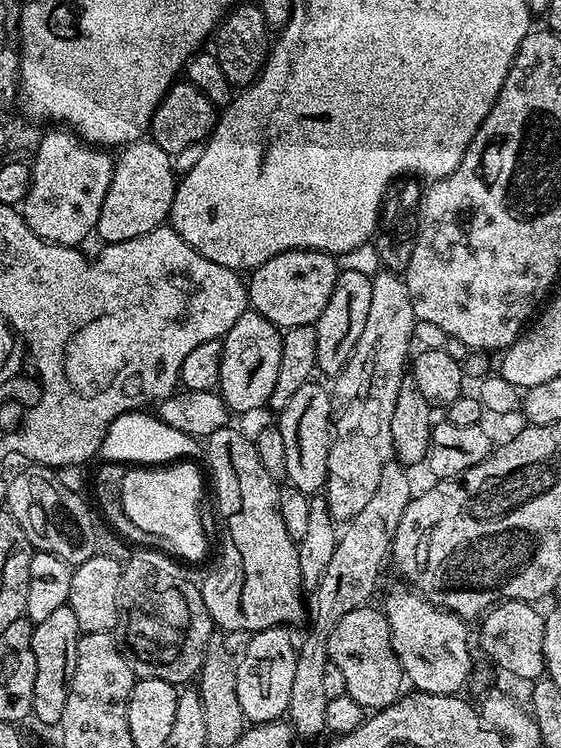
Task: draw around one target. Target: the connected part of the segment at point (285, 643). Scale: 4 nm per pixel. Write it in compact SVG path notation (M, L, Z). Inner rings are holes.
M287 627L267 628L261 632L251 633L247 637L248 645L244 653L235 661L236 681L238 682L238 706L242 706L242 714L249 725L268 724L271 720L280 720L290 706L290 689L293 687L294 668L297 655L297 645Z

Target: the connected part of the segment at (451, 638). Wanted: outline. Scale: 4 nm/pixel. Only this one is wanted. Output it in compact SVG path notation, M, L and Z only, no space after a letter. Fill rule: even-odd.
M411 587L392 588L382 603L382 611L388 617L388 625L392 631L392 645L396 651L398 662L404 671L404 679L417 692L438 694L439 696L455 696L460 687L468 680L472 672L472 648L468 645L469 625L460 616L456 616L436 604L431 604L425 596Z

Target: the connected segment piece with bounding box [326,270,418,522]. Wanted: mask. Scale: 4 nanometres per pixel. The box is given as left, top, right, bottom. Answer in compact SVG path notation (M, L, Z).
M387 270L377 272L372 277L370 311L369 317L366 318L366 327L362 330L362 338L358 338L358 346L354 346L354 354L350 354L350 362L346 362L344 369L334 377L333 384L336 385L331 385L330 388L334 435L328 455L326 495L332 519L337 522L347 522L361 513L378 487L383 467L394 460L390 422L394 419L394 402L398 402L398 390L406 378L406 369L410 364L408 347L412 344L412 331L416 327L418 321L403 275Z

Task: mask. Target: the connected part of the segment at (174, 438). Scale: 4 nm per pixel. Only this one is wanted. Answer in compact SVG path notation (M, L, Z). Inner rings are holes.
M135 411L120 415L107 428L103 436L102 446L98 453L99 459L105 463L123 463L134 466L160 466L180 459L196 460L203 455L203 443L194 436L175 430L164 423L157 415L150 412Z

